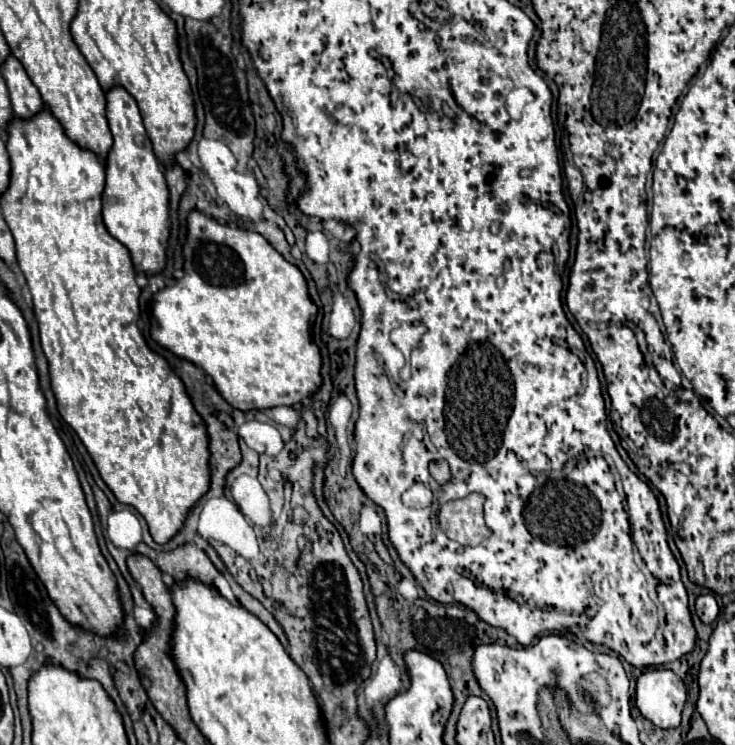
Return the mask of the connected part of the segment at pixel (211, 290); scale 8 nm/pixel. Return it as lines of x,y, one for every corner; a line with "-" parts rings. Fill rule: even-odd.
192,211
188,215
188,239
186,239
186,247
184,247
184,271
186,275
176,281
172,287
166,287
162,291
158,291
152,299
152,313
158,321
158,329
152,329
152,337
166,347
168,351
172,351
174,355
194,363
196,367
202,367
214,381
218,393
234,407
240,411
252,411
252,409
272,409
272,407
292,407
296,403
302,403
304,399
310,399
312,395
316,395
322,387
322,355
318,345
312,341
310,335
310,315
318,315
318,307
314,305
314,301
310,299
308,293
308,283
304,279
304,275
300,273
300,269
292,263
288,263
262,235
254,233
254,231
244,231
238,227
230,227
230,225
220,225
216,221
212,221
210,217
206,217
200,211

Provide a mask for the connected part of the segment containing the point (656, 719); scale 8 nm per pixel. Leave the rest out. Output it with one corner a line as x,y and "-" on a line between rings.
648,669
638,677
636,707
656,727
678,727
684,701
686,687
670,669

